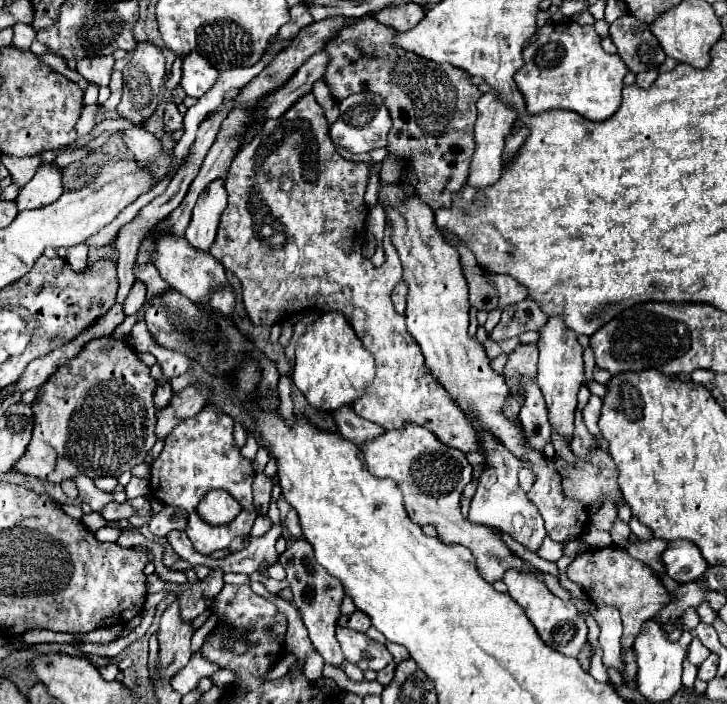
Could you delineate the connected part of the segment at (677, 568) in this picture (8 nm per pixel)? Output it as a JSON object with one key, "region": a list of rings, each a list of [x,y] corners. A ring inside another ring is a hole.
{"region":[[[690,540],[668,542],[668,548],[662,554],[662,562],[666,566],[666,574],[680,584],[700,578],[708,568],[702,552]]]}

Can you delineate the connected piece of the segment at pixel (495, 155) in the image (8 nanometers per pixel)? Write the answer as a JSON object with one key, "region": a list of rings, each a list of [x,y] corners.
{"region":[[[486,92],[482,94],[482,98],[478,100],[478,120],[476,120],[476,150],[470,162],[470,174],[466,184],[482,190],[486,186],[492,186],[500,180],[502,174],[502,162],[500,162],[500,154],[502,154],[502,146],[504,146],[504,136],[506,130],[510,130],[514,120],[514,110],[510,110],[508,106],[502,106],[502,102],[496,100],[494,92]]]}

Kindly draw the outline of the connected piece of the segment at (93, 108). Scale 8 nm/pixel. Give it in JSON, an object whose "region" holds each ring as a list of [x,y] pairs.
{"region":[[[96,103],[93,105],[85,106],[82,109],[81,116],[76,125],[76,132],[79,137],[89,134],[96,125],[95,115],[98,108],[99,104]]]}

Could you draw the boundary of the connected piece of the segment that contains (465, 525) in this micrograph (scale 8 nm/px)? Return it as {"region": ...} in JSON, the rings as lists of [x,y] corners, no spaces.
{"region":[[[408,426],[406,430],[390,430],[382,438],[370,442],[370,446],[364,446],[362,452],[372,476],[392,478],[402,490],[408,516],[420,526],[434,524],[438,538],[446,544],[464,544],[470,548],[478,562],[478,570],[488,582],[500,580],[508,568],[530,572],[488,526],[470,524],[462,518],[458,500],[462,488],[472,480],[472,466],[466,462],[460,450],[444,446],[430,430],[422,426]]]}

